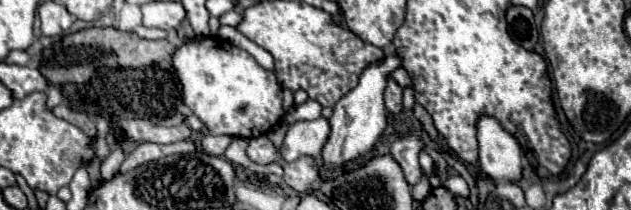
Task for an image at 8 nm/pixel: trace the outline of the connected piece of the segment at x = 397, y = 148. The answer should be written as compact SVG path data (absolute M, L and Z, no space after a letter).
M408 135L408 137L402 137L402 139L396 139L390 147L390 155L398 161L398 165L402 167L402 173L408 181L408 185L416 185L418 179L420 179L420 163L418 163L418 153L420 149L424 147L424 143L414 137L414 135Z

